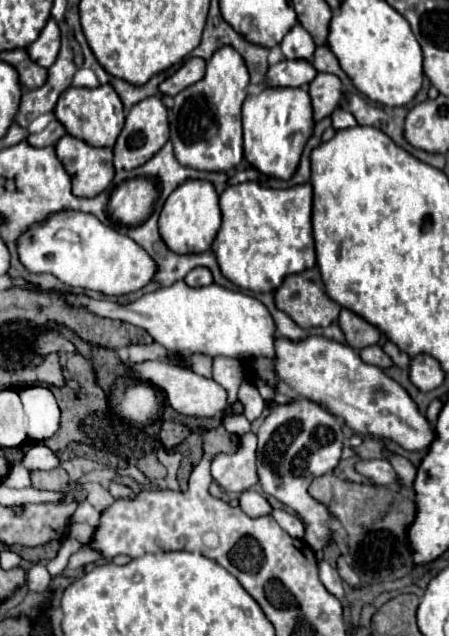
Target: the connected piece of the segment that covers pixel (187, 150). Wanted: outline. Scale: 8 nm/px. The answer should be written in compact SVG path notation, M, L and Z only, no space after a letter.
M221 46L207 60L205 76L181 90L171 108L171 142L175 158L189 168L227 172L233 170L243 158L243 130L241 130L241 106L247 98L249 70L245 60L233 46Z

